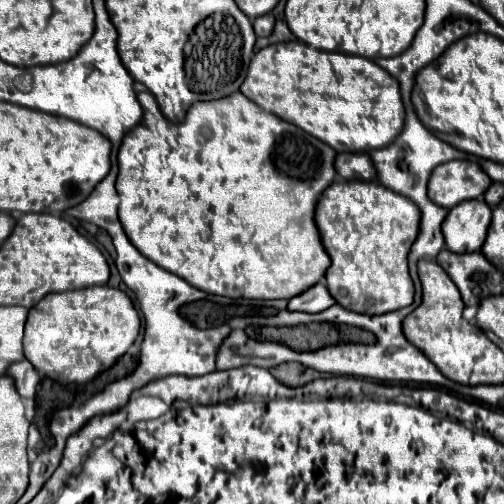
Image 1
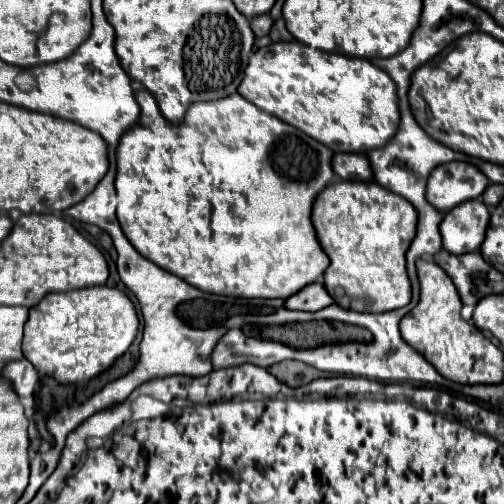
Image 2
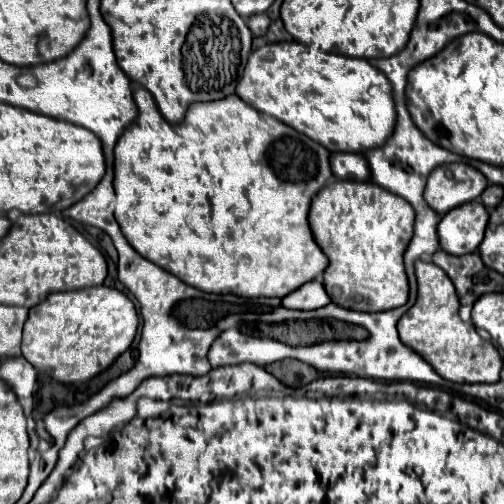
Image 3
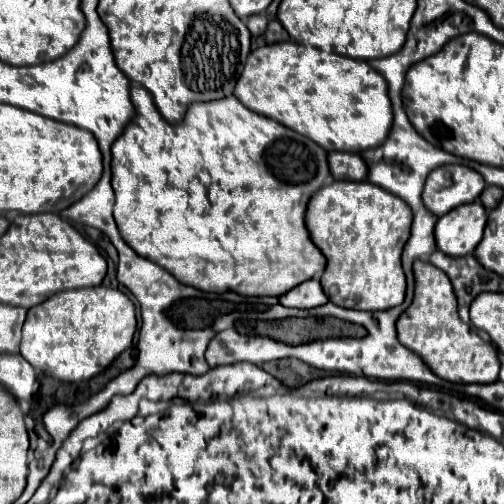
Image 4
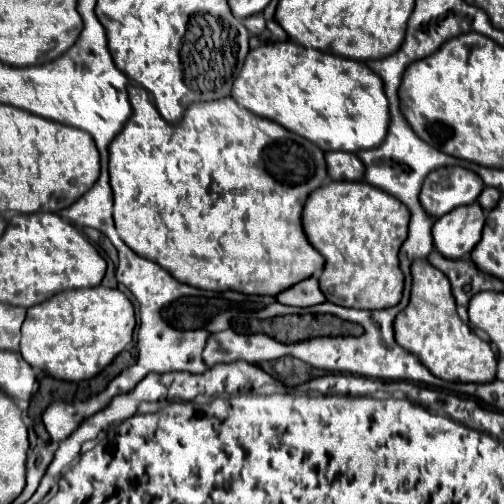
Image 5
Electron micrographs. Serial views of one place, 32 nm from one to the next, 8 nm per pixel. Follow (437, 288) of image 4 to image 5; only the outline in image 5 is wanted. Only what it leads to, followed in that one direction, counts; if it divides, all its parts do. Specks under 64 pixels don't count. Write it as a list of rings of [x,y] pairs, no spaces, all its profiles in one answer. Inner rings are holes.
[[[414,260],[410,266],[412,290],[408,306],[394,320],[396,342],[416,354],[416,358],[436,376],[450,382],[490,382],[496,378],[496,358],[488,342],[478,338],[456,314],[448,278],[426,260]]]

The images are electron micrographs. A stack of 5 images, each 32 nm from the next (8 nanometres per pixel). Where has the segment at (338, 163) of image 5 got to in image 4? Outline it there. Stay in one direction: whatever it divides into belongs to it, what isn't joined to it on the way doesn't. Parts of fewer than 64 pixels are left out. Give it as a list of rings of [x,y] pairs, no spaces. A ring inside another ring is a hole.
[[[330,152],[328,166],[334,180],[364,180],[368,172],[360,154],[352,152]]]

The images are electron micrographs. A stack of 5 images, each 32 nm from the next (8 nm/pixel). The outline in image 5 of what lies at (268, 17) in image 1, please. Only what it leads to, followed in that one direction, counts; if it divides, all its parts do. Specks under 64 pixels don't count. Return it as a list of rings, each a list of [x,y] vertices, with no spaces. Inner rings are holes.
[[[252,14],[252,16],[244,18],[242,22],[244,22],[244,26],[248,28],[248,32],[250,32],[250,34],[256,34],[256,36],[258,36],[258,34],[264,30],[264,26],[266,26],[262,14]]]

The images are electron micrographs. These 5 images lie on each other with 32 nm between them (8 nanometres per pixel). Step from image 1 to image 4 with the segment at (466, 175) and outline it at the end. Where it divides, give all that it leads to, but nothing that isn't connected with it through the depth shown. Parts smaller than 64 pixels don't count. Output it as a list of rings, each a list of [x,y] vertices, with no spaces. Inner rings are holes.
[[[460,164],[440,166],[426,178],[422,202],[434,216],[444,216],[460,204],[474,202],[484,188],[484,178],[472,168]]]

